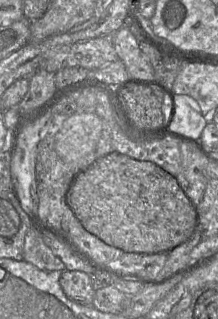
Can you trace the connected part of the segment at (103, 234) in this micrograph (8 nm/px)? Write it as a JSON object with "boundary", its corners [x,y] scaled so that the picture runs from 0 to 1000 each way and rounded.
{"boundary":[[[514,476],[450,495],[335,561],[303,633],[381,712],[486,765],[615,793],[775,787],[862,752],[904,705],[904,658],[807,558],[693,505],[610,498]]]}

